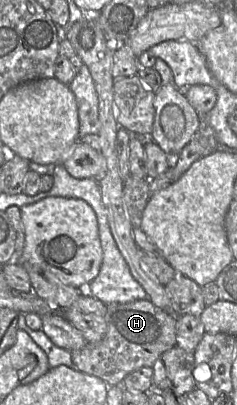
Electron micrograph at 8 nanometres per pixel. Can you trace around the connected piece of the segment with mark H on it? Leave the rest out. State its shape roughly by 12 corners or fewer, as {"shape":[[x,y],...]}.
{"shape":[[148,298],[106,305],[104,338],[71,351],[118,385],[177,345],[177,317]]}

